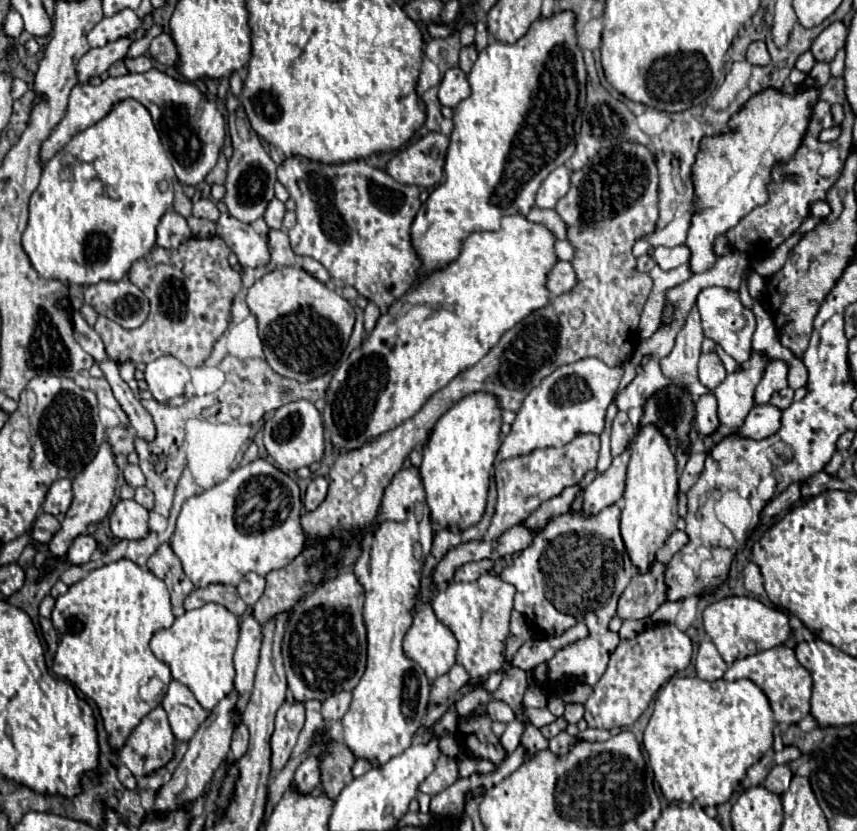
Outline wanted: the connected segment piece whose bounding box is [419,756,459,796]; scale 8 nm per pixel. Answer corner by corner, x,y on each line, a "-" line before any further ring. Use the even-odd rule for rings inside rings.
441,756
435,764
435,770
427,776
427,780
423,780
419,790
429,796
435,796
435,794
443,792
445,788
449,788
457,778
459,778
457,760
449,758
449,756

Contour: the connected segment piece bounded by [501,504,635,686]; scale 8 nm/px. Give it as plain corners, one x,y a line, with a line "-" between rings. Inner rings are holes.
611,504
595,516
583,516
583,512
557,516
535,536
527,550
517,554
513,566
501,572
501,578
517,588
515,610
527,616
537,632
559,636
577,622
585,622
589,628
585,640
561,648
549,660
549,684
569,686
571,682
565,680
575,676
583,676
591,686
597,684
607,668
611,652
619,644
619,634
611,632
607,624
615,616
619,596
631,582
631,576
635,576
635,568
631,566
619,534
619,514
619,506

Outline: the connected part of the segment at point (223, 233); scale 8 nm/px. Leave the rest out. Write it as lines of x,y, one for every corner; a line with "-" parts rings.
221,214
217,222
217,236
221,236
237,254
243,268
261,268
269,264
267,242
255,232
251,224
243,224
231,214

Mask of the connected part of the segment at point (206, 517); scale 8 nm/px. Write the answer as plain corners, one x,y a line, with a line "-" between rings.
253,460
235,468
227,480
189,498
177,518
171,548
181,560
189,580
203,588
207,584
237,586
245,574
269,574
283,568
303,550
299,522
299,486
267,460

